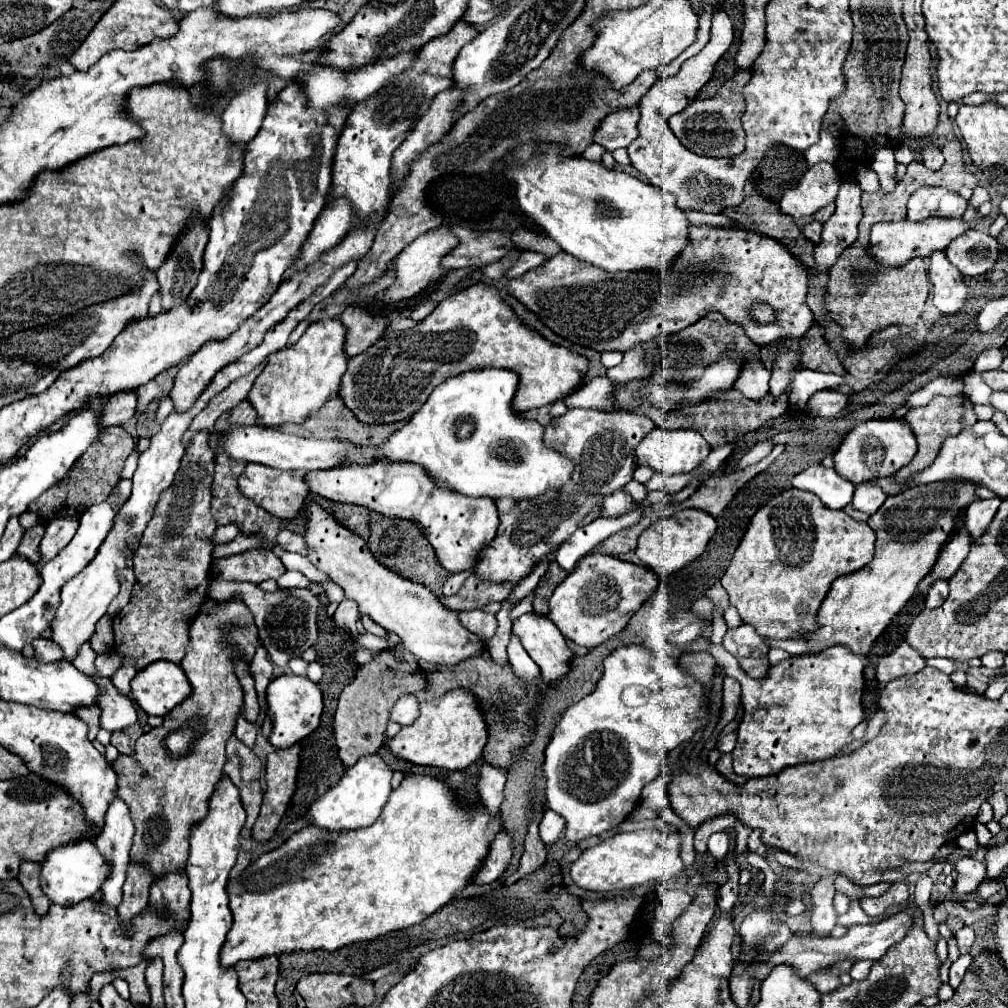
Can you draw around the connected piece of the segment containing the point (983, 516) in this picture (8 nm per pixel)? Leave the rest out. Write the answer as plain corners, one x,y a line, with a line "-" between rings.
992,497
992,499
972,501
966,507
966,511
964,511
966,529
970,529
970,533
974,535
974,541
984,533
984,529
988,529
988,523
996,515
996,509
1000,507
1000,503
1002,503
1000,497

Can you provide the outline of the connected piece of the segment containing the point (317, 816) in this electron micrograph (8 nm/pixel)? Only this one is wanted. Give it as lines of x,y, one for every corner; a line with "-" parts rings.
378,753
358,757
358,761
346,769
338,785
326,791
320,799
316,799
306,815
312,825
320,825
330,831
338,829
350,831
350,829
360,829
364,825
372,825
372,821
376,821
376,817
382,813
392,793
390,779
392,779
392,769
384,763
384,759

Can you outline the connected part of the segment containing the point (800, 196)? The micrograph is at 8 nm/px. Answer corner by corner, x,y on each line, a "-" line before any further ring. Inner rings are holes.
822,161
812,165
804,177
780,199
780,211
798,217
812,217
818,209
832,203
838,195
840,177
834,163

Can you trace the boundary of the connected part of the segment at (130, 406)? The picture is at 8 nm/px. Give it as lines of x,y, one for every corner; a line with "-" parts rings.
136,389
120,391
120,393
112,395
108,409
104,411
104,417
102,417
102,427
120,425
120,423
132,419
134,411
136,411
136,403
138,403
138,391

